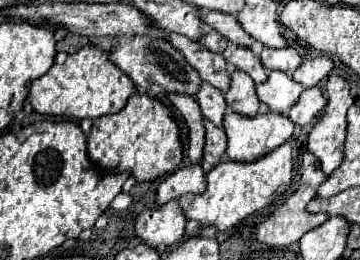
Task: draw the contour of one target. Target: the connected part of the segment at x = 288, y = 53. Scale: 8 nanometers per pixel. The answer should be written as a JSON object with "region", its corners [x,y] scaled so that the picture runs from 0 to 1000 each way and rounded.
{"region":[[[733,185],[722,208],[722,231],[739,269],[778,269],[778,277],[811,285],[833,254],[839,215],[817,185],[778,185],[778,192]]]}

